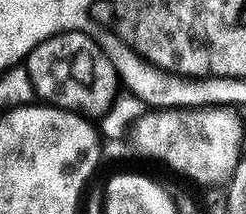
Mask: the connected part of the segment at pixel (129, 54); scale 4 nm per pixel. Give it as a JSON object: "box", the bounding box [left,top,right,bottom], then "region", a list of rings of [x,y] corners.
{"box":[79,16,215,110],"region":[[[86,16],[81,21],[79,31],[85,33],[108,57],[110,64],[118,73],[122,88],[140,99],[148,108],[156,110],[168,109],[205,109],[213,101],[213,87],[215,81],[211,78],[191,79],[184,75],[174,74],[163,70],[159,66],[152,65],[147,59],[143,59],[135,50],[124,45],[119,37],[105,25]]]}

